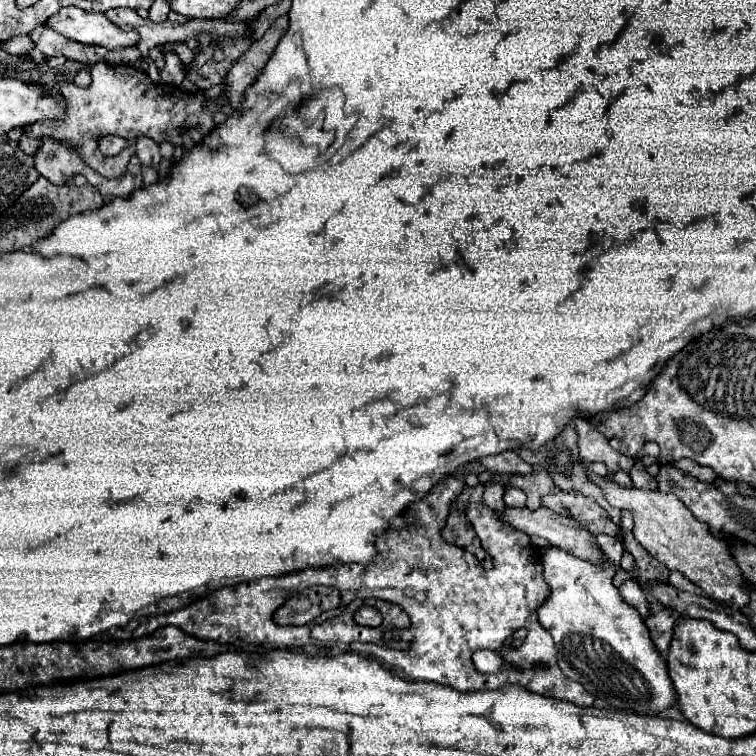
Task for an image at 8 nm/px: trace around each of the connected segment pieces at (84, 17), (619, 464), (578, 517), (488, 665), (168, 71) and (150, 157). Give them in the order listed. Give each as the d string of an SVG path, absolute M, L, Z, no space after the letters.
M62 8L60 12L56 12L48 24L54 24L54 30L63 36L76 42L86 45L99 45L109 50L116 48L128 48L128 46L138 46L140 36L134 30L122 30L120 26L116 26L114 22L110 22L104 14L96 14L96 12L86 12L80 8Z
M574 418L574 428L578 432L578 448L580 448L580 458L586 462L586 458L594 462L604 462L608 466L608 472L616 470L630 470L634 466L634 458L628 458L606 444L606 438L596 430L590 428L590 424L584 418Z
M558 492L542 496L542 506L550 508L560 516L574 518L582 528L586 528L594 536L618 534L618 526L606 516L606 510L588 496L582 496L580 492Z
M478 650L474 656L472 656L472 662L474 662L474 668L478 672L500 672L500 670L506 670L506 662L492 650Z
M166 54L166 66L160 72L160 78L164 84L170 86L180 86L184 80L184 64L176 54Z
M138 138L136 154L138 154L142 166L152 166L152 168L158 170L160 162L162 162L162 156L160 156L160 148L158 148L158 144L154 144L154 140Z

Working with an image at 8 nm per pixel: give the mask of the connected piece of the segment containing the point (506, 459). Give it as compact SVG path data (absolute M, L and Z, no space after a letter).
M506 450L502 454L496 454L496 456L486 456L486 458L480 458L478 460L484 468L488 468L490 472L512 472L512 474L528 474L532 472L534 468L530 464L526 464L514 450Z

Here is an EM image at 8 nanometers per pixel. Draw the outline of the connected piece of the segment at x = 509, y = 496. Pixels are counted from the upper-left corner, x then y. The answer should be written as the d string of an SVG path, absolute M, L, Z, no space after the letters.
M506 488L506 492L504 492L504 502L510 506L510 508L514 508L514 506L524 506L526 504L526 494L522 492L522 490L518 490L518 488Z

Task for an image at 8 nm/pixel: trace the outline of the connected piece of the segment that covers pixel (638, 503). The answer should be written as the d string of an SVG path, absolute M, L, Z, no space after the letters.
M590 470L586 472L594 480L594 484L598 484L604 490L604 496L610 506L632 512L634 536L656 560L660 560L666 568L684 574L690 582L700 586L712 600L730 602L734 608L740 608L748 602L748 594L752 592L752 588L744 582L738 564L730 556L728 544L710 536L708 526L700 524L672 492L664 494L658 490L626 488L612 482L610 478L596 476Z

